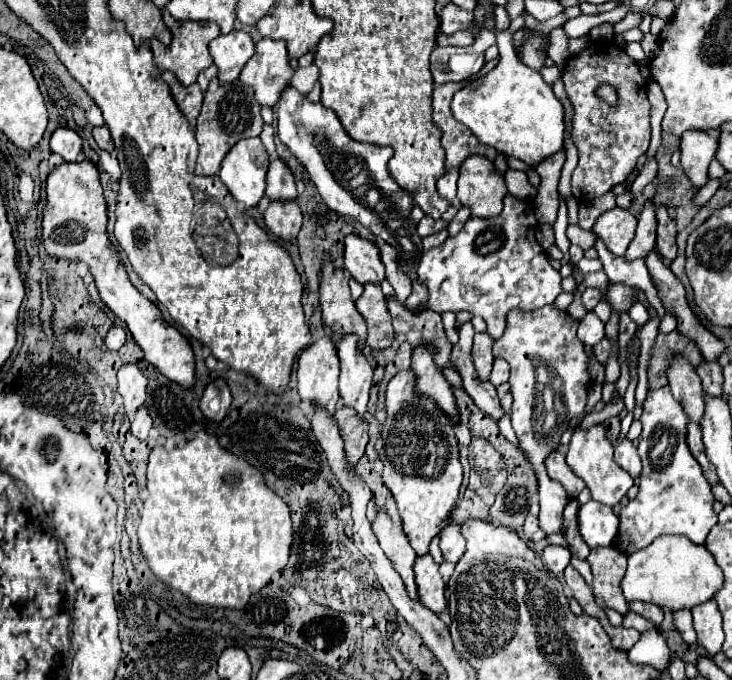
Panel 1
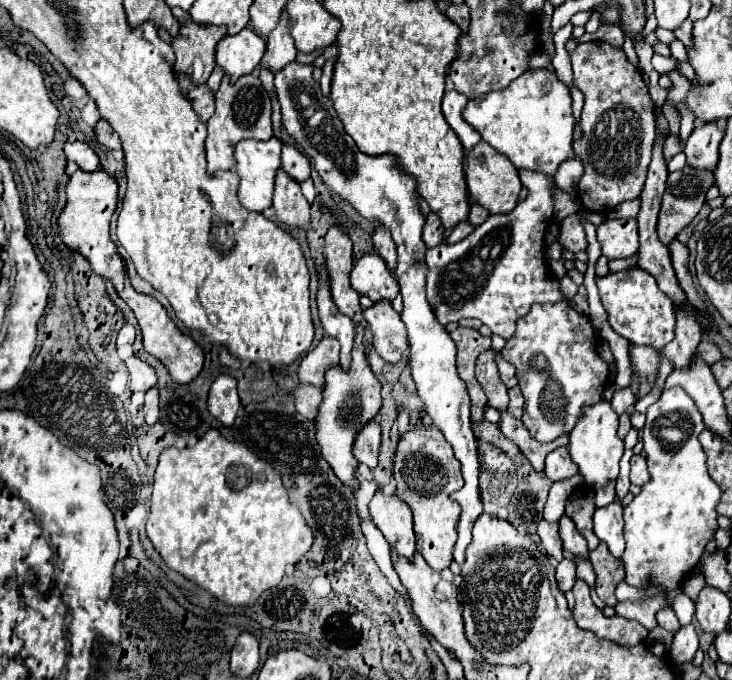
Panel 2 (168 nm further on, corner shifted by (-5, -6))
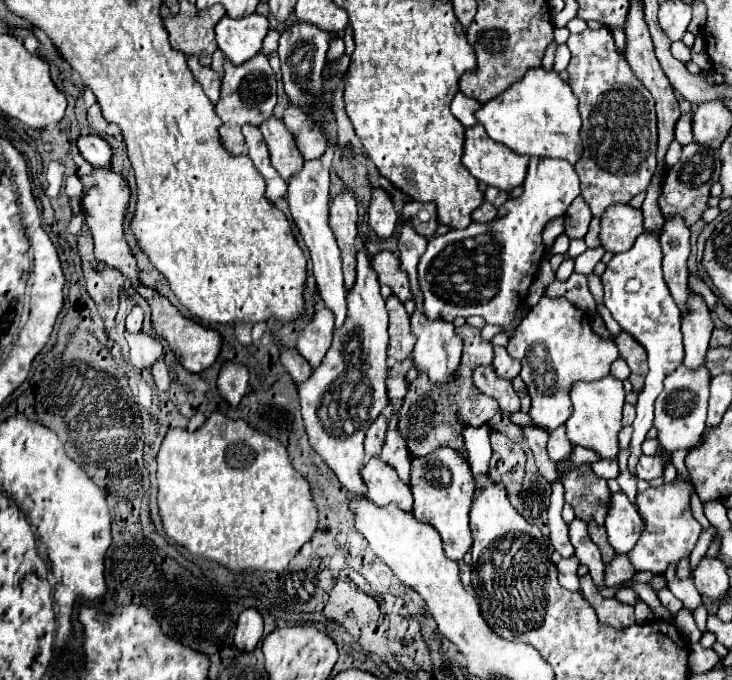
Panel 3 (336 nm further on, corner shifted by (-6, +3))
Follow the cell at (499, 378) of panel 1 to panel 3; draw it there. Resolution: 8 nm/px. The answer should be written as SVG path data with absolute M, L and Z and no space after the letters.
M494 346L494 362L492 362L496 374L500 378L506 378L506 380L512 380L520 374L520 360L512 358L506 348L502 346Z

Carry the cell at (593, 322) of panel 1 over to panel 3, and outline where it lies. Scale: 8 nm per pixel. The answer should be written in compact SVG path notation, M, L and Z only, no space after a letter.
M690 288L688 292L688 314L682 316L682 334L684 334L684 366L698 368L704 364L704 356L708 350L710 334L714 330L714 322L710 318L710 310L706 302Z

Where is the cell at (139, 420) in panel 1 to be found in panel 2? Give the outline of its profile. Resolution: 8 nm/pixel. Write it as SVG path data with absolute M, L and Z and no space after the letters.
M149 389L145 395L145 423L147 425L155 425L159 421L159 391L157 389Z

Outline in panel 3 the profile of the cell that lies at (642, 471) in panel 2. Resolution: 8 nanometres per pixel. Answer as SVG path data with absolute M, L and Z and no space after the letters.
M660 448L660 454L656 456L642 456L638 462L638 478L648 482L654 478L660 478L664 474L668 460L670 460L670 454L664 448Z

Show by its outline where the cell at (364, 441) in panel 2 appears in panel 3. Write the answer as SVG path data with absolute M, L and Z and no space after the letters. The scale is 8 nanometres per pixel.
M380 414L376 418L376 422L368 428L368 434L366 434L366 440L364 440L366 454L368 456L378 456L380 450L382 450L384 438L386 438L386 418Z

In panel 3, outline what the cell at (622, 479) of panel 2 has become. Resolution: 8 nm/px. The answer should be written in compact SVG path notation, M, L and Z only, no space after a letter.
M624 492L612 494L612 508L606 516L604 526L608 530L608 542L612 544L616 554L628 554L628 550L632 550L644 530L640 514Z

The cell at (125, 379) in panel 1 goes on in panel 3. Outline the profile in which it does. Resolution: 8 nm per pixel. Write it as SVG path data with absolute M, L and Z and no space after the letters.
M126 332L126 340L128 340L128 346L130 346L132 364L140 370L150 368L164 354L160 340L146 334L146 332L136 332L136 334Z

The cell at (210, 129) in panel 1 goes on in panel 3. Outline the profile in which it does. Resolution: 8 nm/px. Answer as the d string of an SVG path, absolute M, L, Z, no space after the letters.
M260 52L252 56L248 62L234 66L228 58L224 60L224 78L222 78L222 96L216 104L216 114L222 120L220 136L224 138L224 144L228 152L242 154L244 152L244 136L240 128L244 124L260 126L266 118L272 116L272 110L276 106L276 74L268 64L268 58Z

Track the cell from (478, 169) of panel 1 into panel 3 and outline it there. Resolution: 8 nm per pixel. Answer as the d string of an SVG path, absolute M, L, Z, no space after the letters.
M476 124L472 128L466 130L466 142L464 142L464 154L462 154L462 164L464 168L482 184L486 186L496 186L500 190L510 192L512 188L520 186L524 182L526 176L526 166L528 166L528 156L518 156L516 152L512 154L510 148L506 148L504 144L494 142L492 138L488 138L486 130L482 124Z

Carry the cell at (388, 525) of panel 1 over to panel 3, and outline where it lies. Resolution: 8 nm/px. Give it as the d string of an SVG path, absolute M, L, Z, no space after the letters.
M380 456L368 458L360 468L360 476L368 488L368 498L376 502L376 506L386 506L390 502L398 504L402 510L412 510L412 492L398 478L396 470L382 462Z

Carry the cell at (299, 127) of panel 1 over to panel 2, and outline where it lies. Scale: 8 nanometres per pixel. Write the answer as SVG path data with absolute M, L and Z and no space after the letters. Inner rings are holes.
M297 61L289 63L283 71L275 75L275 87L277 87L281 113L283 113L283 127L295 139L297 147L309 157L311 165L317 169L323 183L331 191L335 191L341 199L345 199L353 209L357 209L361 217L369 221L377 221L379 225L387 227L397 245L399 257L397 257L395 275L403 295L401 319L409 335L411 375L427 415L431 417L433 425L439 427L439 431L445 435L447 443L451 443L455 457L463 465L465 485L459 493L455 493L455 501L461 505L461 517L457 523L459 537L453 549L453 559L457 563L463 563L465 549L471 543L471 527L475 519L483 513L483 505L479 499L479 481L477 481L479 461L477 461L477 449L475 449L475 435L471 431L471 419L469 419L469 393L455 369L455 343L445 331L445 327L435 319L435 313L431 311L431 305L425 299L427 293L423 291L423 283L427 283L427 265L425 265L427 247L421 239L425 217L421 215L421 207L419 207L417 183L411 175L403 171L395 155L375 155L375 157L365 155L357 149L351 137L345 137L343 123L337 117L333 103L321 95L319 83L313 81L313 65L299 65ZM303 95L309 97L309 105L307 101L301 101ZM347 153L353 155L351 173L345 173L343 169L343 159Z

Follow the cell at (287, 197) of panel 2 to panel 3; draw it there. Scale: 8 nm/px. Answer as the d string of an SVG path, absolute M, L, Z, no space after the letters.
M276 116L268 118L268 122L262 122L260 130L268 144L268 150L272 156L272 166L276 166L278 174L284 180L290 180L290 176L296 174L300 170L300 166L304 164L304 158L296 146L296 140L292 138L292 134L288 134L284 122Z

